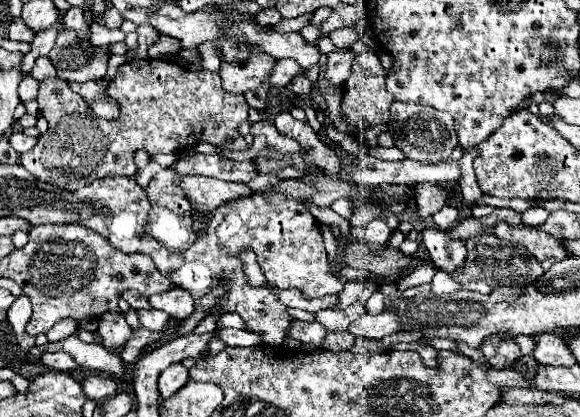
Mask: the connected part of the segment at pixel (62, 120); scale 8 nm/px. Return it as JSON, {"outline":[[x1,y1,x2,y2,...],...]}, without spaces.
{"outline":[[139,59,139,61,127,61,117,71,117,79,113,85,107,87,107,97,113,99,119,105,119,119,107,121,97,117,91,107,81,99,81,95,73,93,69,85,63,79,45,79,39,83,39,107,43,111,43,117,49,121,49,131,37,139,37,145,21,153,21,165,39,181,47,185,47,191,77,191,77,187,89,185,95,179,113,179,113,177,133,177,135,175,135,161,133,153,137,149,147,149,149,155,157,153,173,153,181,147,181,151,195,147,201,139,219,145,229,147,233,151,245,149,245,139,237,133,237,127,247,121,249,105,243,95,233,95,223,91,219,73,209,71,189,71,177,63,163,61,163,59]]}

